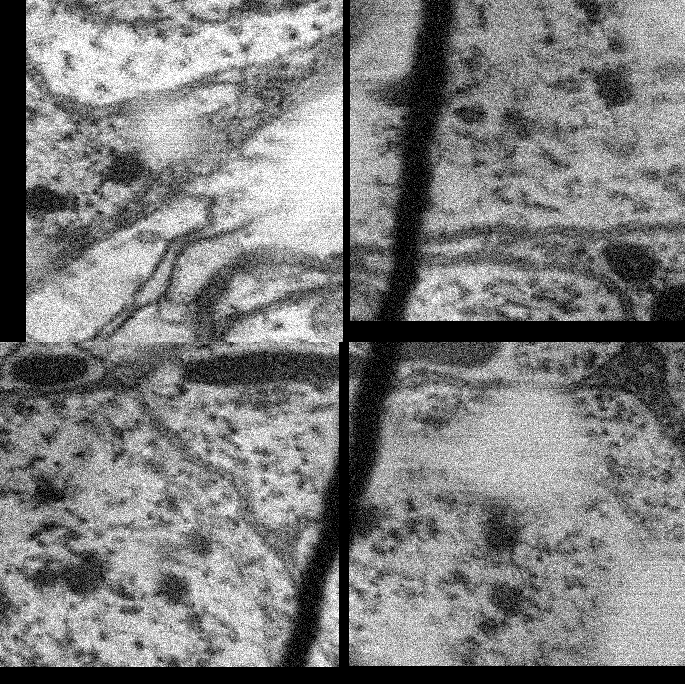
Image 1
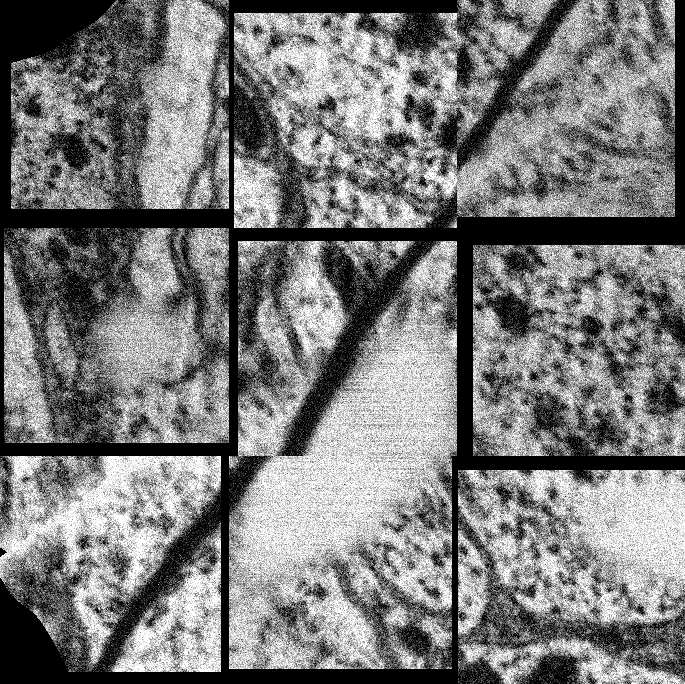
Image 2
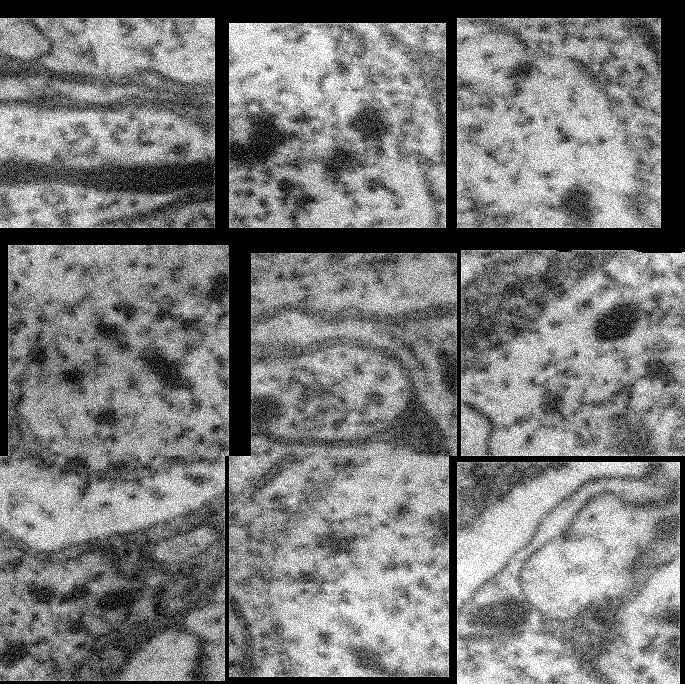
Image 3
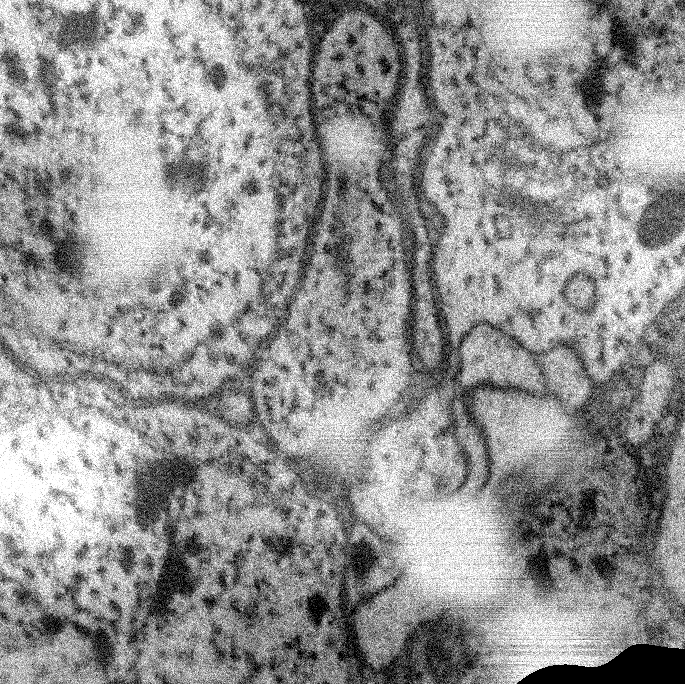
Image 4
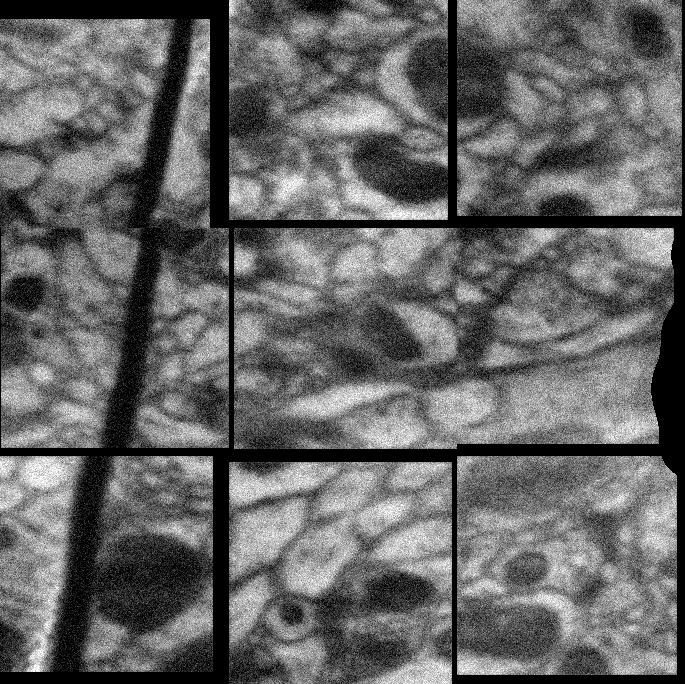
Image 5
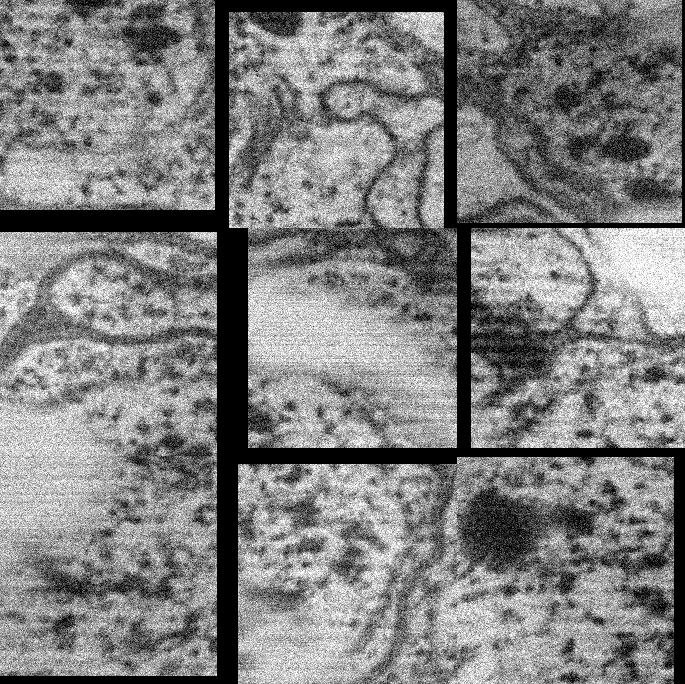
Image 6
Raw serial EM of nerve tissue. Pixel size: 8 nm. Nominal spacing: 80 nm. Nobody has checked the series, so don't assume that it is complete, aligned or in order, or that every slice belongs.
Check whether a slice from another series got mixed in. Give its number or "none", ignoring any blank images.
5

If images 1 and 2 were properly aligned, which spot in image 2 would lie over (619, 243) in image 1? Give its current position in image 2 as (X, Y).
(384, 638)

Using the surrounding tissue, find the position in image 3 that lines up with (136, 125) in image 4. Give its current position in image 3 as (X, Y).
(480, 152)

